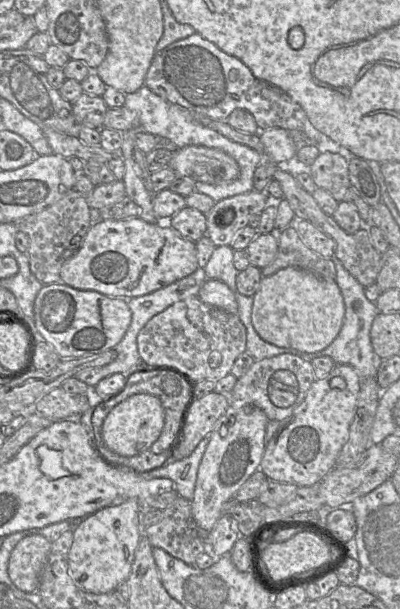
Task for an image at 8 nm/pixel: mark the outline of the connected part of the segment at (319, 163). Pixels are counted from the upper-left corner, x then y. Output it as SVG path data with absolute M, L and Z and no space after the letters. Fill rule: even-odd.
M323 151L310 165L309 174L318 188L327 190L337 202L344 199L350 180L347 157Z

